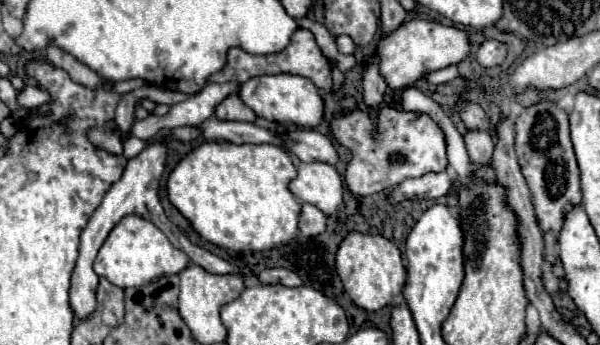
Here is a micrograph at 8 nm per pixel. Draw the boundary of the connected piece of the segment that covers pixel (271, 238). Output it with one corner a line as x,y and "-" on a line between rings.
203,141
169,173
167,193
169,201
209,243
233,251
265,251
297,235
301,203
287,189
293,175
295,161
279,145

